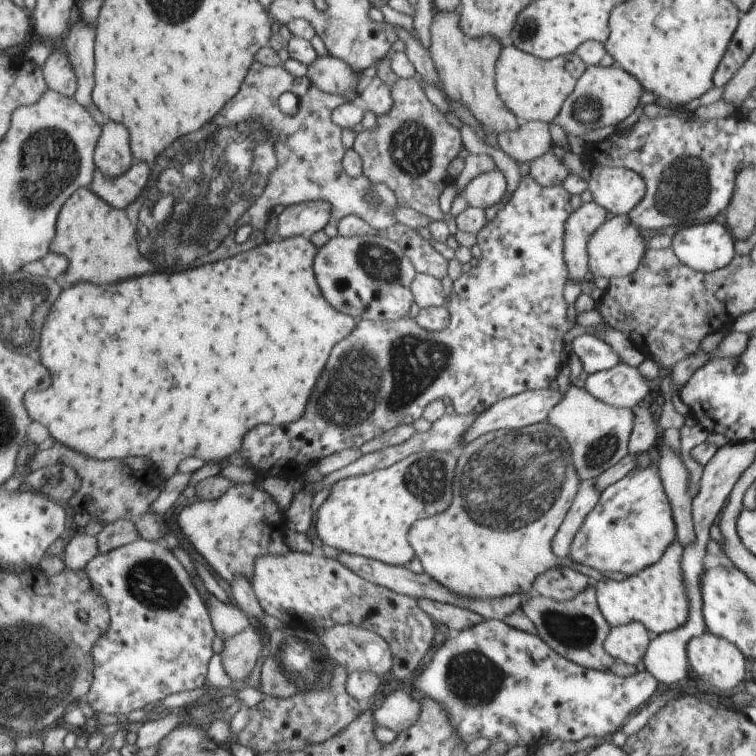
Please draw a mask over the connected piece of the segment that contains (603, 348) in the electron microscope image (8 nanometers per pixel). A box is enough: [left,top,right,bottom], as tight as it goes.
[571,333,621,374]

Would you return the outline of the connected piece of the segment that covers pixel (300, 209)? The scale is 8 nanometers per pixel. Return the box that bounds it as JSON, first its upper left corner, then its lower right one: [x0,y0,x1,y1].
[277,200,332,239]

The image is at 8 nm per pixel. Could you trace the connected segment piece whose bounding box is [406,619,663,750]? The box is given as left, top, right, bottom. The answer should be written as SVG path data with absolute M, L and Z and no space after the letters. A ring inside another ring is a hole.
M488 619L480 622L476 626L472 626L472 628L464 629L457 634L453 633L442 646L438 646L434 650L430 661L412 682L406 685L406 688L418 702L421 702L422 698L430 698L430 700L436 699L437 702L442 702L442 706L446 706L446 710L450 710L450 714L453 715L453 724L458 728L458 738L462 742L470 743L476 740L476 738L486 738L490 742L506 742L509 748L513 746L528 746L529 749L537 750L541 746L549 745L550 742L556 740L578 743L586 737L598 737L600 741L604 741L608 735L612 735L614 732L620 730L621 726L628 721L631 714L643 708L650 700L660 694L663 686L648 671L638 671L638 674L632 674L632 676L617 676L611 671L589 670L586 667L580 666L578 663L570 662L570 659L564 658L557 651L552 650L537 634L528 634L498 619Z

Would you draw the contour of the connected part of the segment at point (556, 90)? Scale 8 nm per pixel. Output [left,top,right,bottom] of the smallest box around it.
[497,43,587,123]

